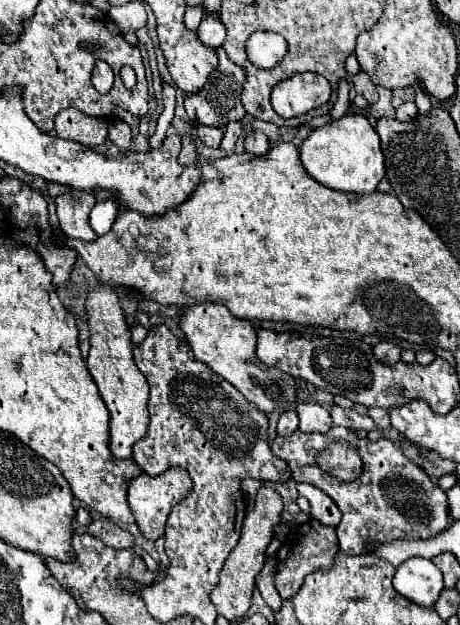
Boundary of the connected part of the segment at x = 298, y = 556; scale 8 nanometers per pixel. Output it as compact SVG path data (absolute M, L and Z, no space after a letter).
M310 519L306 523L300 523L298 527L292 527L286 539L282 541L282 547L274 555L276 561L276 571L274 571L274 585L282 599L289 599L298 593L302 587L302 581L306 575L318 571L318 569L330 569L334 563L334 557L338 553L338 537L336 537L336 527L322 525L316 519Z

